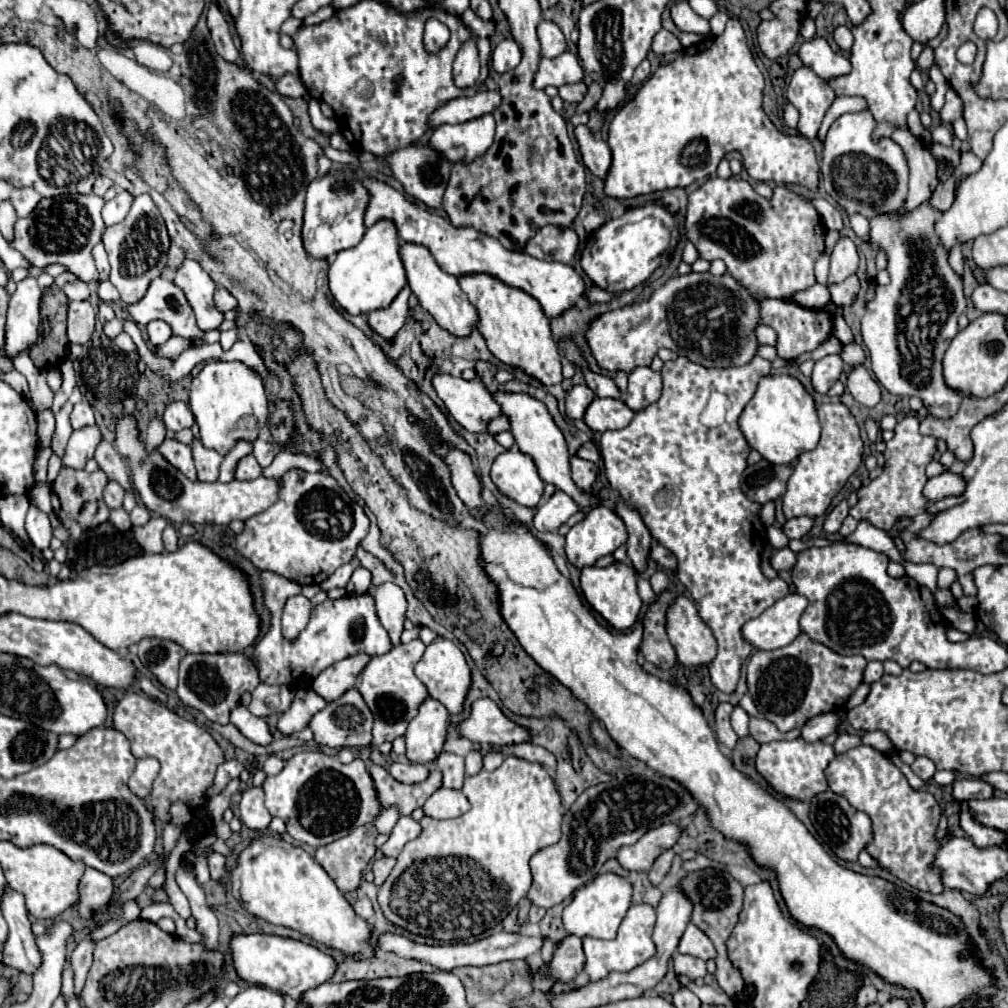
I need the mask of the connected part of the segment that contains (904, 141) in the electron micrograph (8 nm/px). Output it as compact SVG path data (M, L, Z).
M896 130L892 140L900 144L904 150L904 156L908 160L910 170L910 184L908 184L908 198L906 198L906 210L914 210L914 206L920 206L924 200L928 200L938 186L936 176L936 160L930 154L928 148L920 144L918 138L912 136L908 130Z

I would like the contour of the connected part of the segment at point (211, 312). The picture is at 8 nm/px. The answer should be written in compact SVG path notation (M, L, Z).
M184 260L172 282L178 288L182 288L182 292L186 294L186 298L198 318L198 326L202 330L214 330L220 326L220 322L224 320L222 312L218 312L212 304L212 294L216 290L216 284L200 268L198 262Z

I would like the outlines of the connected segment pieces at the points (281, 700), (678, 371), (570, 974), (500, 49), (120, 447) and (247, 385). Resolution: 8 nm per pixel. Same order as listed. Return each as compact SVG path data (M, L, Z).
M260 684L254 692L252 692L252 702L250 702L250 712L256 716L270 716L276 712L286 712L290 708L294 700L292 688L286 684Z
M756 356L750 364L742 366L742 368L726 368L726 370L718 370L718 368L704 368L704 366L698 366L686 358L678 358L674 362L666 362L664 368L662 368L662 380L664 380L664 390L662 390L662 396L658 402L646 406L644 410L636 412L632 422L622 428L622 430L608 430L602 434L600 438L600 454L602 454L602 460L604 460L604 470L606 470L606 478L608 482L620 492L620 496L624 498L626 504L630 504L642 518L642 522L648 526L652 538L656 538L664 548L668 548L672 554L676 554L678 558L678 570L676 570L676 576L678 580L690 590L694 602L696 602L696 608L698 608L698 614L700 618L712 628L716 640L718 640L718 654L716 658L708 664L708 672L710 672L710 680L712 684L722 690L722 692L734 692L736 690L736 684L738 684L738 678L740 678L740 666L744 664L744 660L750 656L752 652L752 646L742 638L742 626L750 620L750 618L756 618L758 614L762 614L768 606L772 606L776 600L784 598L790 590L788 590L788 584L778 576L774 580L768 580L762 570L760 570L760 560L762 560L762 552L766 548L766 526L762 524L760 520L760 504L750 500L742 490L740 490L740 476L744 472L744 468L748 466L746 464L746 458L750 454L750 444L746 442L744 434L740 432L738 428L738 416L740 412L744 410L744 406L750 402L750 398L754 396L756 392L756 386L758 386L758 380L762 376L768 376L770 374L770 362Z
M570 934L556 944L550 964L542 962L538 966L538 972L544 978L566 984L578 976L578 972L584 968L584 964L586 964L586 958L584 958L584 950L582 950L582 940L574 934Z
M512 38L502 40L492 52L492 68L500 74L516 68L518 62L520 62L520 48Z
M122 414L120 418L116 418L116 440L114 440L114 446L118 450L118 454L128 462L128 468L130 468L130 476L132 476L132 482L134 482L134 488L138 490L140 494L140 500L142 504L150 510L150 512L156 512L160 516L164 516L166 520L170 522L192 522L192 524L228 524L230 520L246 520L266 508L270 508L274 504L274 498L278 498L278 480L274 478L264 478L264 476L258 476L254 480L244 480L244 482L238 482L238 480L232 480L228 484L222 484L222 482L190 482L180 470L176 470L158 450L152 450L148 452L146 450L146 440L138 428L138 422L134 418L134 414Z
M212 360L204 364L200 374L192 380L190 408L200 426L202 444L218 450L222 456L226 456L238 440L254 442L258 432L268 424L268 400L262 380L242 362Z

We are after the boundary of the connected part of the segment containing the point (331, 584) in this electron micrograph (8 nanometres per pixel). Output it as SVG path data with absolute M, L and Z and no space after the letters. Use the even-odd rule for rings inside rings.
M348 562L346 566L340 566L328 580L324 580L322 584L320 584L320 588L322 590L332 590L332 588L346 588L346 584L348 584L348 580L350 580L350 576L352 576L352 570L358 566L358 562Z

